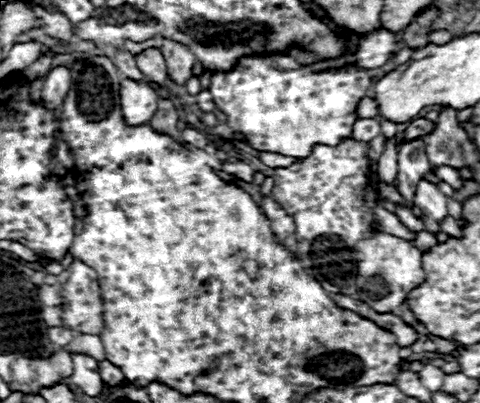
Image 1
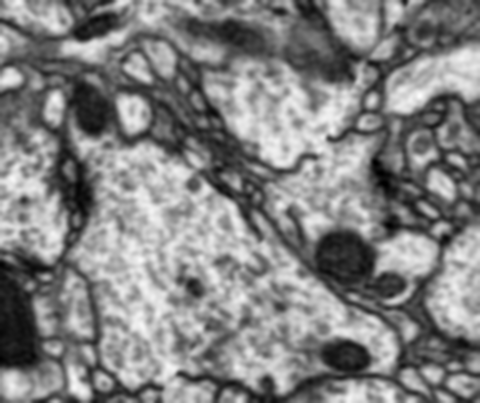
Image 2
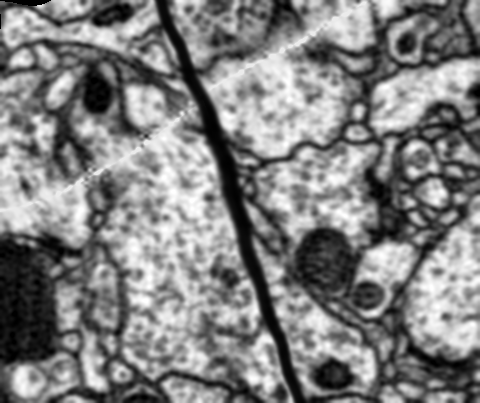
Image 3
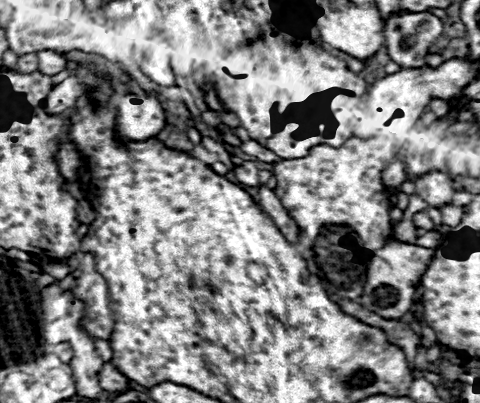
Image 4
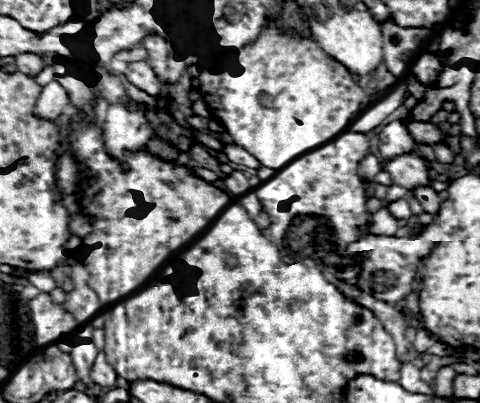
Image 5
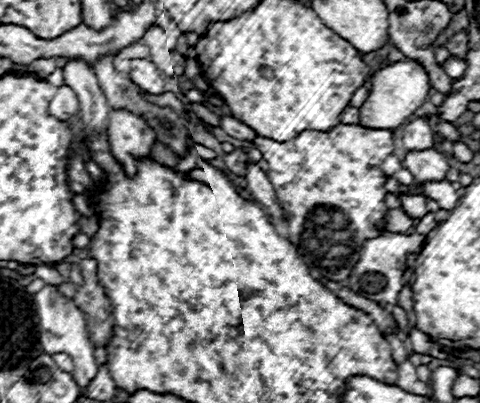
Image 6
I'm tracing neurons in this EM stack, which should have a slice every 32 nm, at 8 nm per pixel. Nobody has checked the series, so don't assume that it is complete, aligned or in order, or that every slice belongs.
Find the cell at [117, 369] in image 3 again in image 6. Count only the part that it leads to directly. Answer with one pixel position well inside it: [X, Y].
[103, 389]

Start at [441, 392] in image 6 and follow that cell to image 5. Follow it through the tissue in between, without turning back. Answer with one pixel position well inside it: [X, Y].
[444, 379]

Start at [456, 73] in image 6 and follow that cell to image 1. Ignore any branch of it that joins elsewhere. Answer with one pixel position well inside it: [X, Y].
[462, 72]

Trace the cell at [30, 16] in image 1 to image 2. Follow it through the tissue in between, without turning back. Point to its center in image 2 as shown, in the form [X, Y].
[205, 9]

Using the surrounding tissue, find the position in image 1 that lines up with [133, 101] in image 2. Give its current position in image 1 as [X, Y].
[138, 93]

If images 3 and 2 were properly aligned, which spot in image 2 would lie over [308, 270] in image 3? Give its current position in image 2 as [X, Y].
[324, 264]

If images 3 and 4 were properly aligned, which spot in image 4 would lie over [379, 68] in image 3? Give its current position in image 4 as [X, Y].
[380, 67]

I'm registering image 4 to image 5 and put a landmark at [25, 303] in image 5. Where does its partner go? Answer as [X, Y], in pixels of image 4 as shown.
[39, 289]

